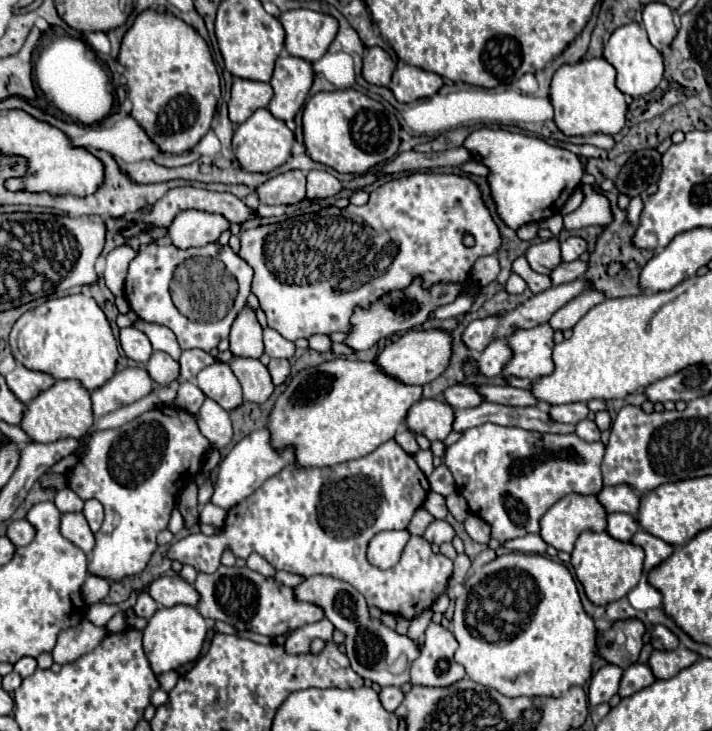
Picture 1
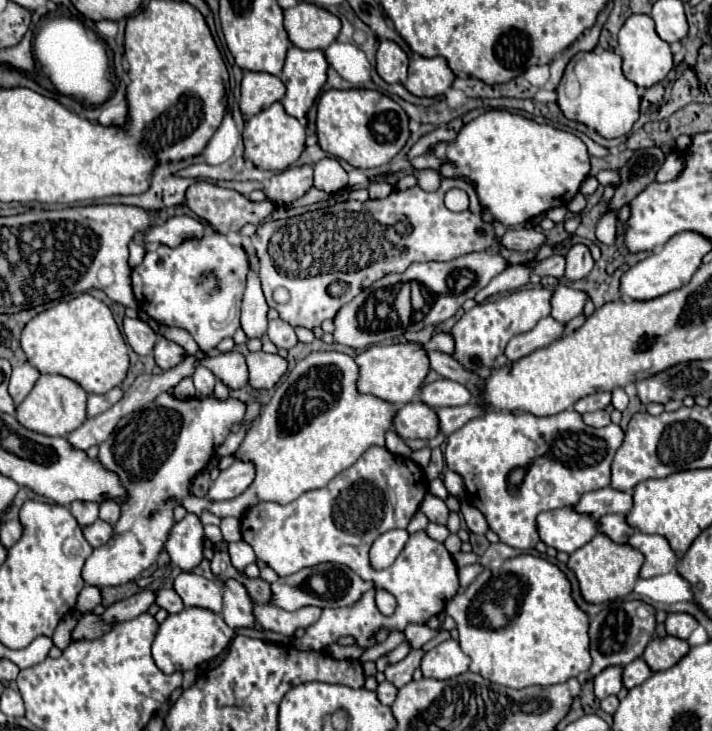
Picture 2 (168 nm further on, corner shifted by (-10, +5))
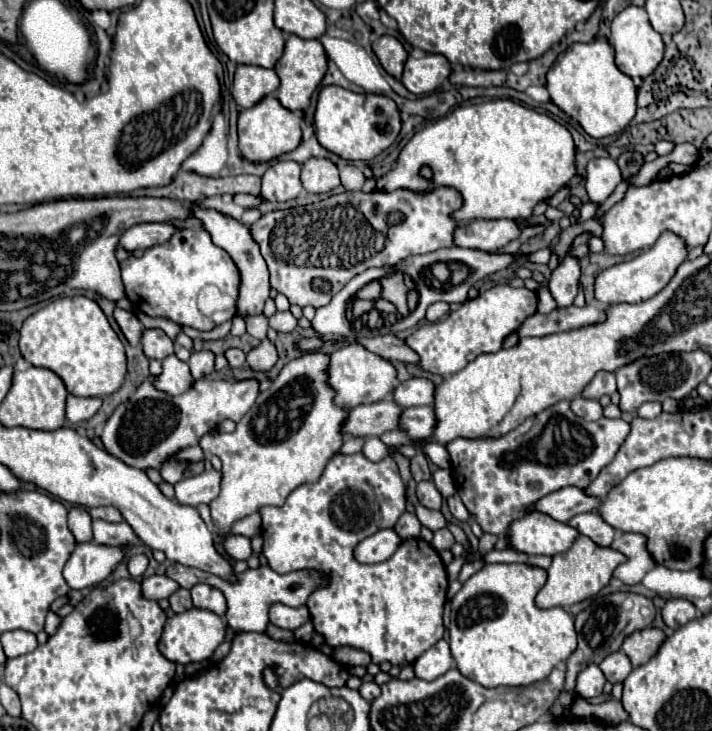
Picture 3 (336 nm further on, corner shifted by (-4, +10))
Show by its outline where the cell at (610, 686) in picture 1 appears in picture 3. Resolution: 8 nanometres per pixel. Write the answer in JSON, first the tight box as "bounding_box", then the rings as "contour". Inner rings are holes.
{"bounding_box":[576,664,606,698],"contour":[[[588,664],[588,666],[578,674],[576,692],[578,692],[582,698],[594,698],[594,696],[600,696],[600,694],[602,694],[604,684],[606,684],[606,678],[604,678],[604,672],[600,670],[600,666],[598,666],[598,664]]]}

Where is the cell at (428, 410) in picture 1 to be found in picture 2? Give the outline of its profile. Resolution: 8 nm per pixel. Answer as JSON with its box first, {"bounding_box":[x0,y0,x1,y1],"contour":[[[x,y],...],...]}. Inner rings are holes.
{"bounding_box":[392,401,438,439],"contour":[[[412,401],[398,409],[392,427],[402,439],[432,439],[438,435],[436,413],[422,401]]]}

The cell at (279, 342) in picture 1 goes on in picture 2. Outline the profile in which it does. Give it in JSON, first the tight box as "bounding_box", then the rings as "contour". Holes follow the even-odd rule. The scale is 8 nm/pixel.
{"bounding_box":[268,319,298,349],"contour":[[[282,319],[270,321],[270,325],[268,325],[268,337],[270,337],[270,341],[276,347],[284,347],[284,349],[290,349],[290,347],[294,347],[298,343],[294,329],[286,321],[282,321]]]}

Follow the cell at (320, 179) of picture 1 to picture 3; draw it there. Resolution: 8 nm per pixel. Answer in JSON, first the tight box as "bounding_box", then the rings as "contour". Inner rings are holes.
{"bounding_box":[302,158,340,194],"contour":[[[310,158],[302,164],[302,184],[310,194],[330,192],[340,186],[336,164],[328,158]]]}

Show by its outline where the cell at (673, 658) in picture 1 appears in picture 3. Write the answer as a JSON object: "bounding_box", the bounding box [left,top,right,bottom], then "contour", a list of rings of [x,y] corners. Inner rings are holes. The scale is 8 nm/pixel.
{"bounding_box":[622,628,666,668],"contour":[[[644,628],[644,630],[628,636],[624,640],[622,650],[630,658],[632,666],[638,668],[658,652],[658,648],[662,646],[664,640],[666,640],[664,630],[660,630],[660,628]]]}

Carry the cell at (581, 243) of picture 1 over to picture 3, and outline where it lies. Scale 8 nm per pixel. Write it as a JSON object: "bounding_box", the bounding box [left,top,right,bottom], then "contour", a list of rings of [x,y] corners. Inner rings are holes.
{"bounding_box":[548,254,580,308],"contour":[[[566,254],[566,258],[558,264],[548,282],[548,288],[560,308],[570,306],[574,302],[578,294],[578,280],[580,280],[580,260],[576,256]]]}

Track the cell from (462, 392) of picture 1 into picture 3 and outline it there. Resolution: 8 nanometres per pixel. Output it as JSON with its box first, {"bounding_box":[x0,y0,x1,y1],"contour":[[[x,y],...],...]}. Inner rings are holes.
{"bounding_box":[394,378,436,406],"contour":[[[410,378],[394,390],[394,400],[402,406],[422,406],[422,404],[432,404],[436,396],[436,384],[428,378]]]}

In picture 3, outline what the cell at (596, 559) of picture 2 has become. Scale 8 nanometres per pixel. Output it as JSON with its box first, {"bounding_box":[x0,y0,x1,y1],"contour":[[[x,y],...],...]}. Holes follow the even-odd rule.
{"bounding_box":[536,536,628,608],"contour":[[[578,536],[570,550],[566,550],[564,554],[554,556],[554,560],[552,560],[552,564],[548,568],[548,582],[538,592],[536,604],[540,608],[554,608],[554,606],[570,608],[572,604],[582,602],[582,600],[594,596],[594,594],[598,594],[612,580],[614,570],[620,564],[624,564],[626,560],[628,558],[624,554],[620,554],[618,550],[598,546],[588,536]]]}

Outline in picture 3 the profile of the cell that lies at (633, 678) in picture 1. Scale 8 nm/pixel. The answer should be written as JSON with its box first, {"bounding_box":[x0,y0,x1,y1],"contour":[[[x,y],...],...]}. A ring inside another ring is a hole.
{"bounding_box":[600,650,632,684],"contour":[[[620,650],[620,652],[610,654],[608,658],[604,658],[604,662],[600,662],[600,668],[602,668],[606,680],[612,682],[612,684],[616,684],[616,682],[624,682],[626,676],[632,672],[632,662]]]}

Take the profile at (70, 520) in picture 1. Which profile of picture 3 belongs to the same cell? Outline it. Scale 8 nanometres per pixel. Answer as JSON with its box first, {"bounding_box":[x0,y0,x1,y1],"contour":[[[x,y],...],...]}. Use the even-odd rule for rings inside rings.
{"bounding_box":[92,520,138,546],"contour":[[[94,520],[92,522],[92,534],[96,544],[110,544],[110,546],[132,546],[138,542],[134,530],[126,522],[104,522]]]}

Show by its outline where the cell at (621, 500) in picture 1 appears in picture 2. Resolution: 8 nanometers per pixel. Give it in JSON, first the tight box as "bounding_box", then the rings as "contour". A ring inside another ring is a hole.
{"bounding_box":[574,487,632,519],"contour":[[[612,487],[590,491],[590,493],[582,495],[582,499],[574,505],[574,511],[582,513],[582,515],[590,515],[594,519],[598,519],[606,513],[626,515],[630,509],[632,509],[632,495],[616,491]]]}

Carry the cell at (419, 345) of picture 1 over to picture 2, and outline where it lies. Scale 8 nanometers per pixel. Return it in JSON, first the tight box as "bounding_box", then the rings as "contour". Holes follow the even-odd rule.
{"bounding_box":[354,343,428,405],"contour":[[[404,343],[404,345],[372,345],[366,351],[354,357],[358,363],[358,393],[370,393],[394,405],[404,405],[414,399],[418,393],[426,373],[428,373],[428,357],[420,343]]]}

